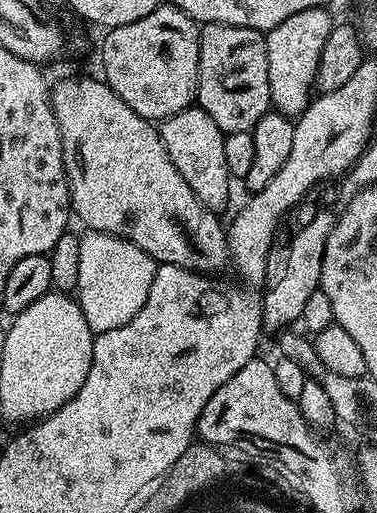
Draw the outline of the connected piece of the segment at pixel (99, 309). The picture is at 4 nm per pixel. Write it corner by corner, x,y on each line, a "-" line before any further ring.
87,230
80,238
80,281
76,298
90,330
97,333
128,325
148,301
155,262
144,249
108,233

